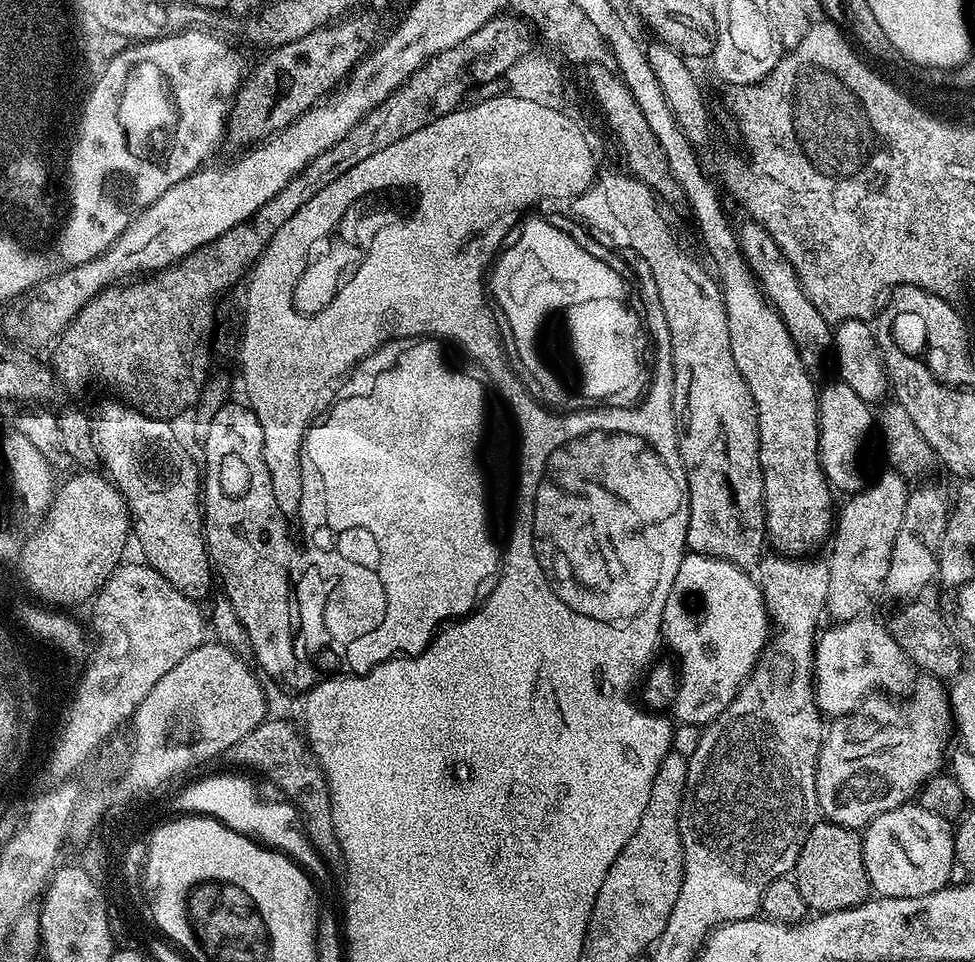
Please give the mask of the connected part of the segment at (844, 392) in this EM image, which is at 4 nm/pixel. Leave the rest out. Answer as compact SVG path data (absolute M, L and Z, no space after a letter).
M843 382L828 384L819 389L818 403L818 426L820 437L818 438L818 450L820 451L820 469L829 485L837 493L855 494L865 487L866 479L860 473L860 447L868 436L868 431L874 428L874 412L869 404L850 386Z

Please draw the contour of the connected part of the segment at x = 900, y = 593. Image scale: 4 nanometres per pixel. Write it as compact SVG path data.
M924 486L909 493L906 510L904 511L905 525L900 528L895 539L894 550L891 552L890 568L882 585L883 591L899 602L910 602L923 595L922 590L935 578L939 571L939 559L935 551L917 535L914 522L934 522L938 520L940 524L948 521L948 497L934 486Z

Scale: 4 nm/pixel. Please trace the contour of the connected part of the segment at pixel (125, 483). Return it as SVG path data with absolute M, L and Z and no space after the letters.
M115 398L116 400L104 400L96 408L96 413L92 412L90 419L92 423L92 440L96 447L96 452L100 456L100 464L103 471L107 473L113 484L120 489L125 499L128 501L130 507L130 514L134 519L134 536L140 539L140 548L144 551L143 559L146 561L149 568L153 568L158 574L162 574L162 578L166 578L171 584L175 586L182 594L186 594L191 600L197 602L203 601L203 596L211 597L212 592L212 578L214 582L214 565L208 554L208 545L204 542L204 514L202 511L202 472L192 467L192 462L181 451L179 444L175 444L171 432L168 432L169 421L164 418L157 418L155 416L147 416L141 412L139 408L133 408L131 404L125 402L123 399Z

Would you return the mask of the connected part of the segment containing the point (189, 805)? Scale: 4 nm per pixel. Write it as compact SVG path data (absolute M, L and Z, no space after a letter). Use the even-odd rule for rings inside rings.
M208 776L205 780L196 780L177 794L176 808L177 813L210 816L242 836L259 838L267 847L306 866L313 877L329 875L328 865L303 836L301 823L296 820L295 807L291 803L275 804L272 800L263 800L244 776Z

